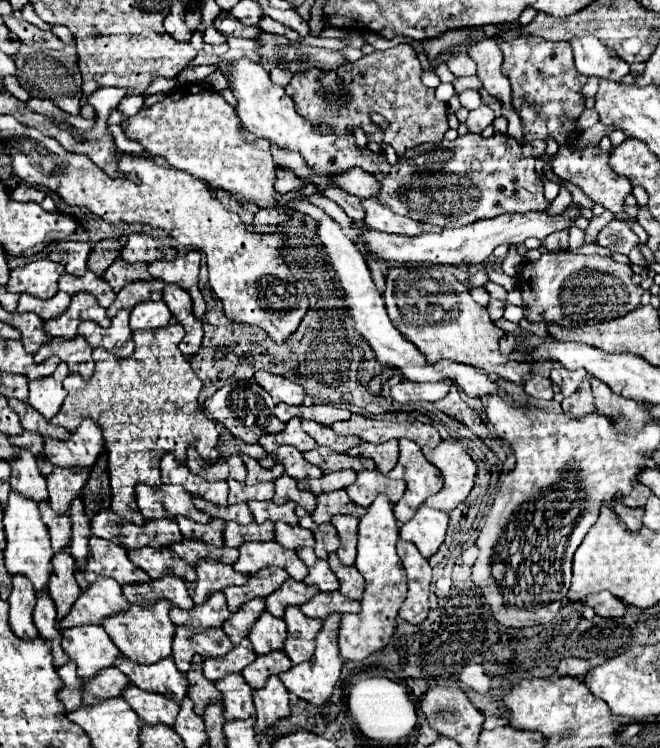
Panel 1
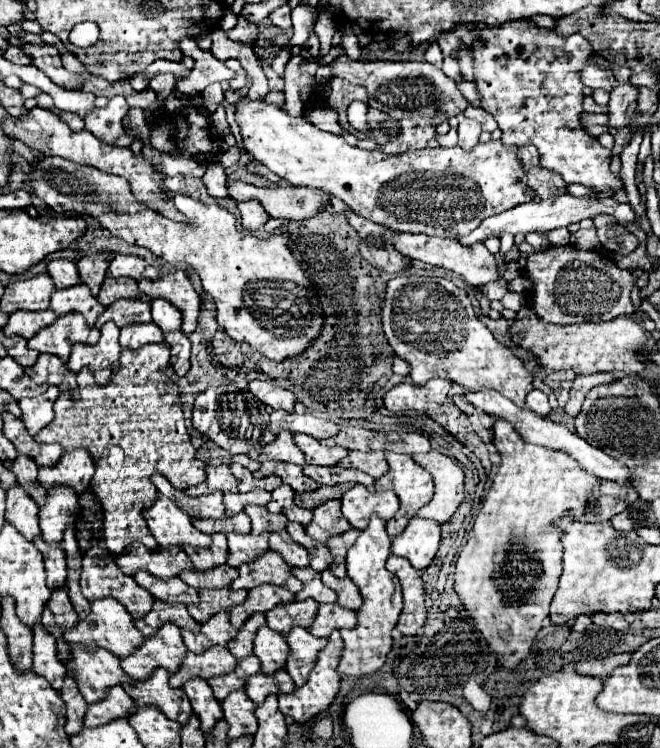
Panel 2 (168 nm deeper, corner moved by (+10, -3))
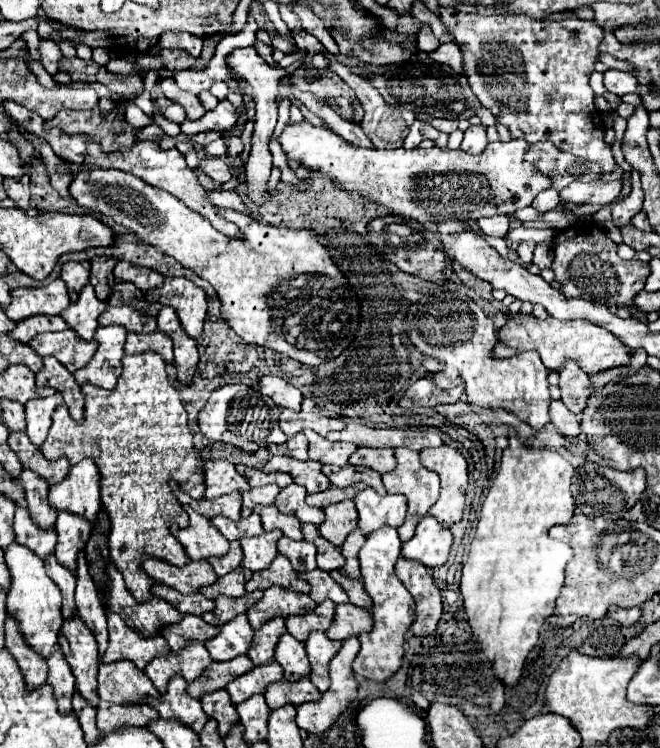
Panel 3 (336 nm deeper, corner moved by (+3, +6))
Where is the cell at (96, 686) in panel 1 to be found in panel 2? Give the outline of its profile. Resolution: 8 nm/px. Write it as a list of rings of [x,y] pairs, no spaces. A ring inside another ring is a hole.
[[[123,687],[109,689],[107,697],[99,703],[89,705],[85,715],[85,727],[101,727],[113,719],[127,719],[135,711],[133,699],[123,691]]]

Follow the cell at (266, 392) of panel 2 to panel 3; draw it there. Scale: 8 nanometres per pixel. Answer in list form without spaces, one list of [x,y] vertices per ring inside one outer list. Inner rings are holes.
[[[262,376],[260,378],[260,392],[264,396],[270,396],[282,408],[290,408],[296,412],[300,410],[300,402],[302,402],[300,390],[278,376]]]

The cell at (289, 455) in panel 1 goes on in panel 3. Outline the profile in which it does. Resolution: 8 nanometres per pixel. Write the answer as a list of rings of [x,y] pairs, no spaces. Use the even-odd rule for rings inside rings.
[[[272,456],[262,470],[264,472],[288,472],[296,484],[304,486],[308,494],[312,494],[312,492],[326,490],[330,486],[330,480],[322,474],[320,468],[322,468],[320,462],[312,462],[312,460],[300,462],[288,456]]]

